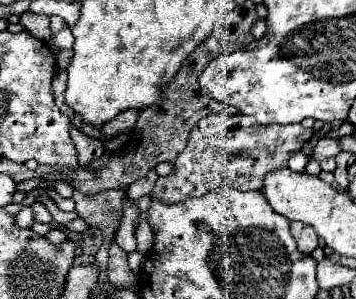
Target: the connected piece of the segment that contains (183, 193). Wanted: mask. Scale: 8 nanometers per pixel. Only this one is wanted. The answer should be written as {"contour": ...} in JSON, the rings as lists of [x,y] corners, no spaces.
{"contour":[[[207,115],[189,133],[187,147],[173,163],[173,173],[159,177],[151,195],[167,203],[183,201],[187,197],[201,197],[219,187],[259,189],[261,175],[279,169],[287,163],[289,155],[301,149],[303,141],[313,137],[313,129],[297,125],[257,125],[245,115]]]}

